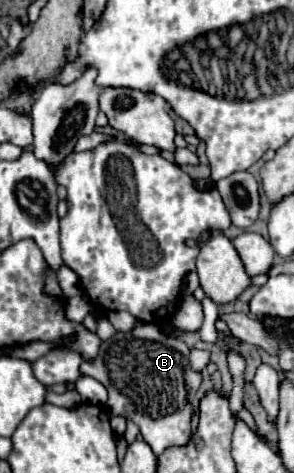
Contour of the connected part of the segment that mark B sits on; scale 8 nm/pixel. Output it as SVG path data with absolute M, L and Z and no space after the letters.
M138 323L132 331L104 341L96 363L82 363L80 375L90 375L108 389L108 413L134 421L154 455L160 457L168 447L188 445L192 437L190 421L202 375L190 369L188 353L190 349L178 337L168 337L154 323Z

